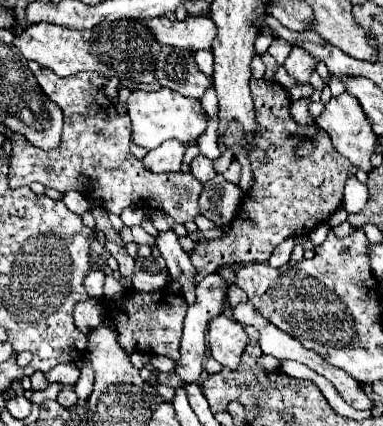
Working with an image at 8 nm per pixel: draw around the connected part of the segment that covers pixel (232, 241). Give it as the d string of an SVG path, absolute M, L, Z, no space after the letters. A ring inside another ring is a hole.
M251 79L251 95L255 101L259 125L257 151L251 153L255 185L245 195L239 217L233 221L231 233L223 239L209 241L207 249L203 249L199 243L191 253L193 265L197 267L197 283L225 265L265 263L267 249L277 247L287 237L309 233L319 223L325 223L329 215L341 207L343 185L347 177L355 173L355 167L333 149L331 139L325 135L325 131L315 125L301 127L289 117L291 101L279 83L267 79ZM305 137L315 139L317 147L311 155L299 157L295 149ZM265 155L269 155L269 163L263 161Z

